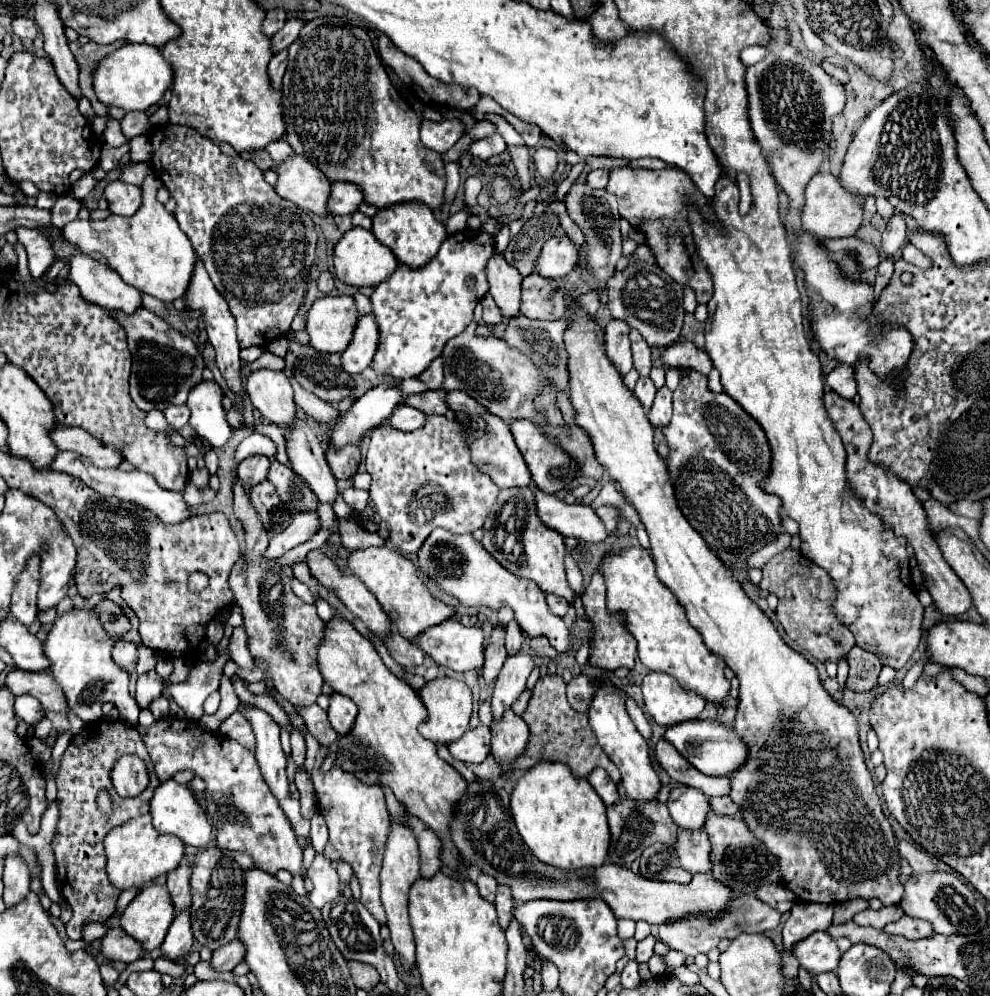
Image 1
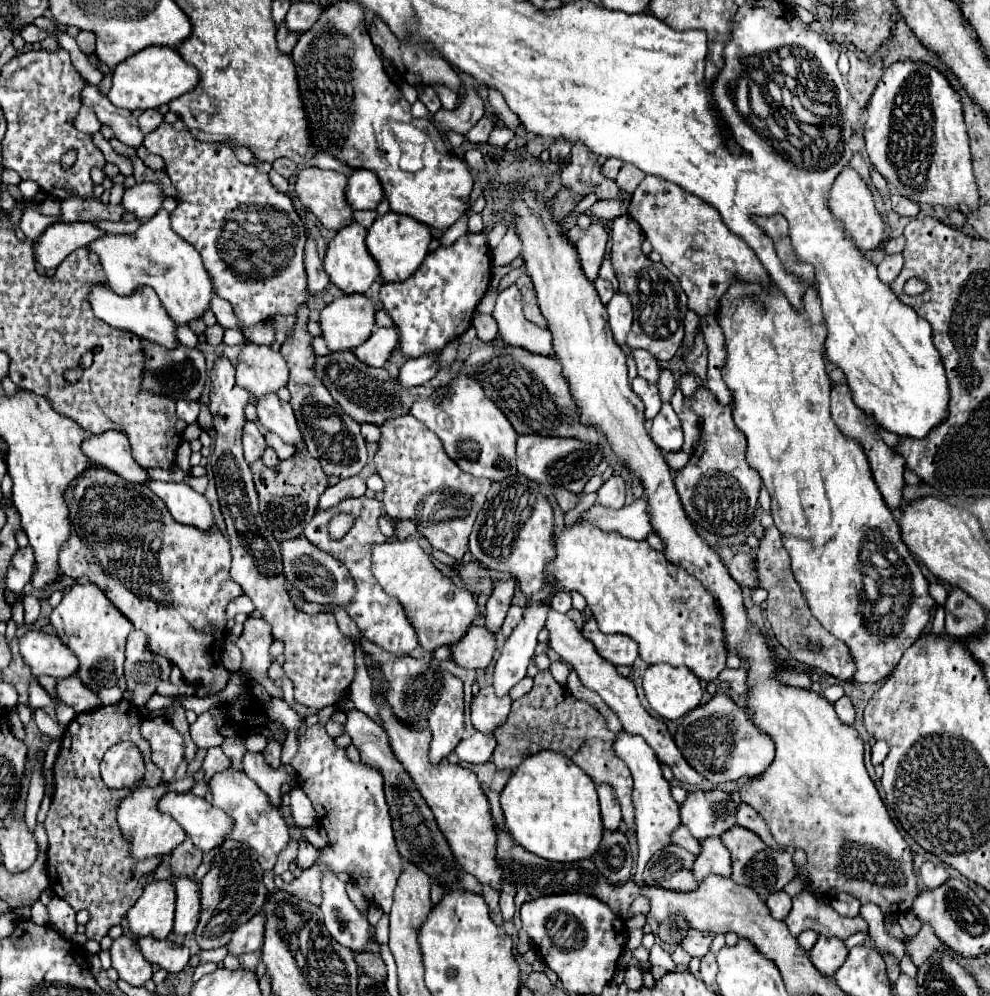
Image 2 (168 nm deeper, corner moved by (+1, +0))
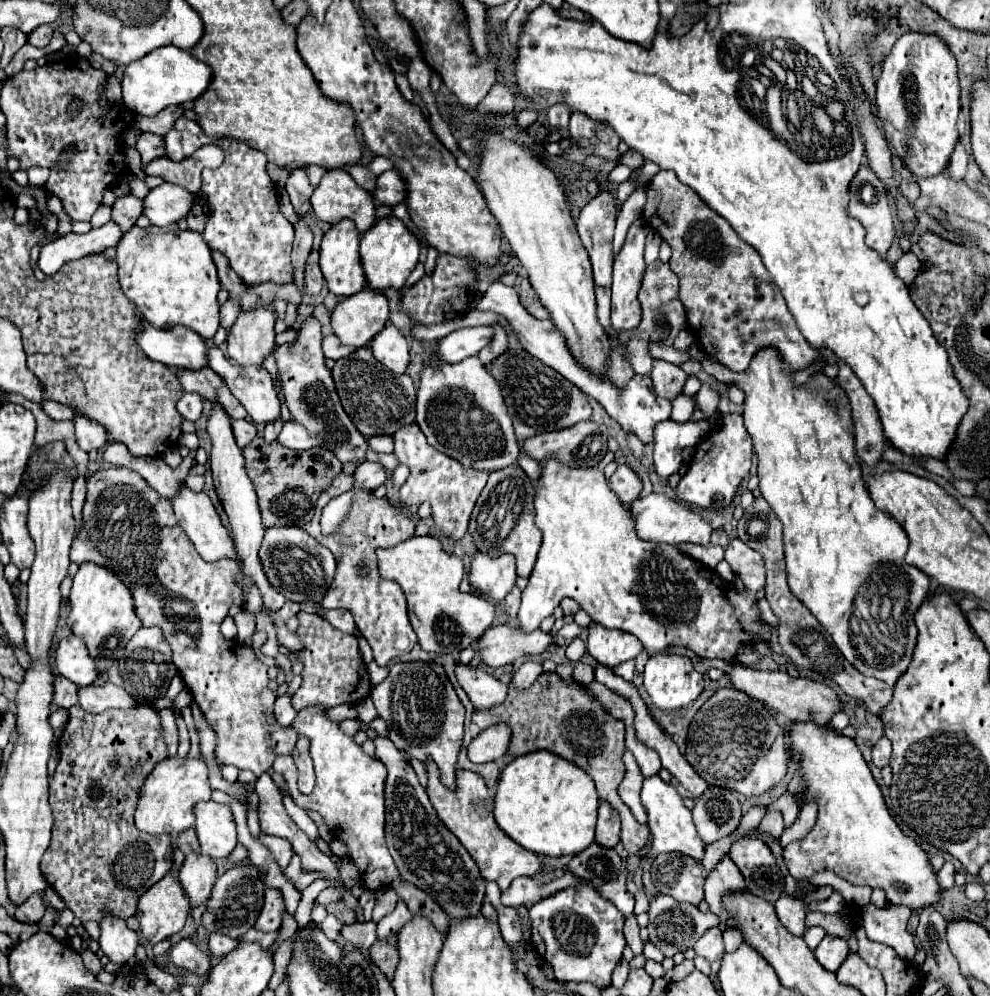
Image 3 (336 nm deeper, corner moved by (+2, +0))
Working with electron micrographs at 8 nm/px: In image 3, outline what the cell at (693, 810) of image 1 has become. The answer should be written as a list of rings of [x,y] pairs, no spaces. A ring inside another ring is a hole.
[[[711,786],[701,798],[697,798],[693,808],[693,822],[705,844],[713,844],[723,836],[733,834],[741,816],[743,812],[737,794],[717,786]]]

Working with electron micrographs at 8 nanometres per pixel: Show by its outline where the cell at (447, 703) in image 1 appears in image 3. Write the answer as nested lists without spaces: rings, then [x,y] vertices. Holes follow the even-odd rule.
[[[397,662],[389,676],[371,690],[369,696],[379,716],[389,726],[389,740],[401,754],[421,762],[435,762],[441,772],[441,782],[455,790],[457,756],[463,744],[465,708],[459,702],[445,670],[435,662]]]

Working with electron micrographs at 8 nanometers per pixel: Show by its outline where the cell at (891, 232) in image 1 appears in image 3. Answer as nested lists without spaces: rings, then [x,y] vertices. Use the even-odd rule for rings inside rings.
[[[903,180],[901,186],[899,186],[899,190],[901,190],[901,194],[905,194],[911,202],[915,202],[915,200],[919,198],[919,184],[917,184],[917,182],[907,182],[907,180]]]

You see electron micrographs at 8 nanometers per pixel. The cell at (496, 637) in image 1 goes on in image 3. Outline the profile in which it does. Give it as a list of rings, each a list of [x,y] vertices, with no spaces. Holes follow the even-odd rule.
[[[475,552],[469,570],[469,584],[477,586],[477,590],[493,600],[501,602],[509,590],[515,586],[515,560],[509,554],[501,554],[491,558],[483,552]]]

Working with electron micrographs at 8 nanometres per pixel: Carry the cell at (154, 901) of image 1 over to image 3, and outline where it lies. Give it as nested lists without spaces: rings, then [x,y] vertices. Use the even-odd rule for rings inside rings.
[[[169,872],[139,898],[135,918],[141,924],[141,938],[157,944],[177,934],[185,926],[187,914],[189,900],[185,900],[185,890],[177,874]]]

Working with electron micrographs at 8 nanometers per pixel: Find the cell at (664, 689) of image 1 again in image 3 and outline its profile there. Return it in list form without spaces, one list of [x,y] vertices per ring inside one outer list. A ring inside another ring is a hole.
[[[657,654],[651,656],[649,662],[645,664],[645,690],[651,696],[653,704],[661,710],[683,710],[687,708],[691,702],[695,702],[699,698],[699,694],[703,692],[703,674],[699,674],[693,666],[693,662],[687,656],[675,656],[675,654]]]

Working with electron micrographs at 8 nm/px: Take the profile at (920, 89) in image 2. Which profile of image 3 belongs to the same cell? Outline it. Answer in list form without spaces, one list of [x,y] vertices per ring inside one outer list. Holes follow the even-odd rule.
[[[905,32],[881,64],[877,78],[877,118],[895,156],[917,176],[941,172],[959,140],[959,82],[955,56],[941,36]]]

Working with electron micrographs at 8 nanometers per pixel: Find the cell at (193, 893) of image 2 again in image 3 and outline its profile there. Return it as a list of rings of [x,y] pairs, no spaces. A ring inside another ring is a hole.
[[[189,854],[179,870],[179,880],[189,896],[191,906],[201,906],[217,882],[217,864],[203,854]]]

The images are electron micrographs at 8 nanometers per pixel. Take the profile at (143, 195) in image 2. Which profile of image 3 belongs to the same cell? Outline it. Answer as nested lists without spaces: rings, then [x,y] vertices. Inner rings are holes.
[[[165,182],[147,194],[143,204],[145,216],[151,220],[151,224],[169,226],[189,214],[195,204],[195,194],[181,186]]]

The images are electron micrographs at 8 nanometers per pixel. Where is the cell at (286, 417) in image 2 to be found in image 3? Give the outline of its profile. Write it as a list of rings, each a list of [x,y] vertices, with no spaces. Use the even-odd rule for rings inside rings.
[[[217,346],[209,348],[209,366],[245,406],[253,422],[265,424],[281,416],[281,402],[271,386],[271,374],[265,368],[237,368]]]

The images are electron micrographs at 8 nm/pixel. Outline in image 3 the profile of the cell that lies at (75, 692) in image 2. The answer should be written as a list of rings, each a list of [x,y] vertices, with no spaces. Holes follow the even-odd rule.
[[[111,682],[91,684],[91,686],[83,686],[79,690],[79,704],[87,712],[103,712],[109,708],[125,710],[125,708],[131,708],[133,702],[135,700],[121,686],[115,686]]]

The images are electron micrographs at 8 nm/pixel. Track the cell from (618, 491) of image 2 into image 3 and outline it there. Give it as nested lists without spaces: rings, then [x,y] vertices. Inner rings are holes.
[[[621,464],[615,474],[609,478],[609,484],[613,488],[613,492],[625,502],[625,504],[631,504],[633,500],[639,498],[641,490],[643,490],[643,482],[641,478],[631,470],[631,466],[627,464]]]

